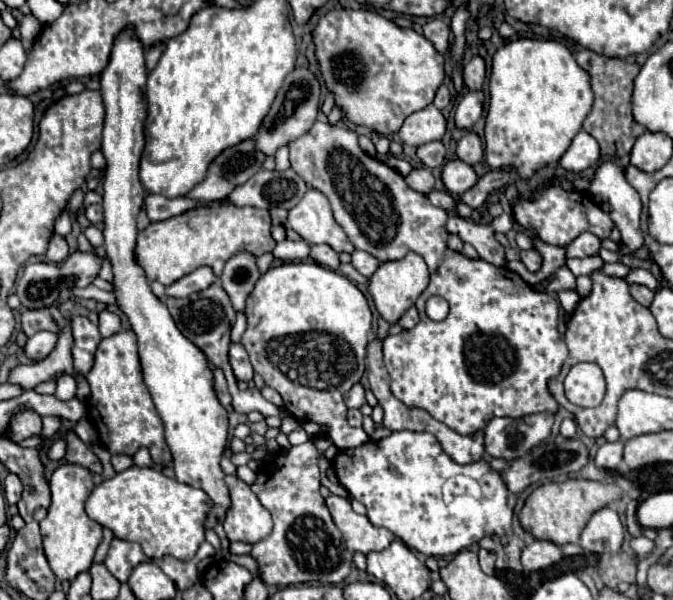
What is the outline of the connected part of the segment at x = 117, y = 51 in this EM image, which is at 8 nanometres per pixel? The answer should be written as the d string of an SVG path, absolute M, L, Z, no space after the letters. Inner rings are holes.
M127 27L115 37L109 65L101 73L101 95L103 95L103 103L105 103L105 127L103 127L101 151L107 159L105 193L103 193L105 251L107 251L107 257L113 265L113 273L115 273L115 295L117 295L119 309L125 311L125 315L129 317L131 327L133 327L137 341L139 341L139 357L141 357L141 365L143 365L145 385L153 397L153 403L155 403L161 419L163 419L165 439L167 439L167 445L173 453L173 467L175 467L177 481L181 481L185 485L195 485L195 487L203 489L213 499L213 511L209 513L209 517L205 521L205 527L213 527L215 523L223 521L223 517L229 509L229 503L231 503L229 489L223 481L223 471L219 467L221 455L227 445L227 429L229 429L227 411L223 409L223 405L219 403L219 399L213 391L213 375L207 367L207 357L187 337L183 337L183 333L177 329L171 313L167 311L167 305L151 293L149 281L145 279L143 269L135 261L135 237L137 237L135 219L137 219L137 213L141 211L141 205L143 205L143 185L139 181L139 159L141 159L141 153L145 147L147 99L141 89L141 87L145 87L145 83L147 83L145 47L137 39L135 29Z

